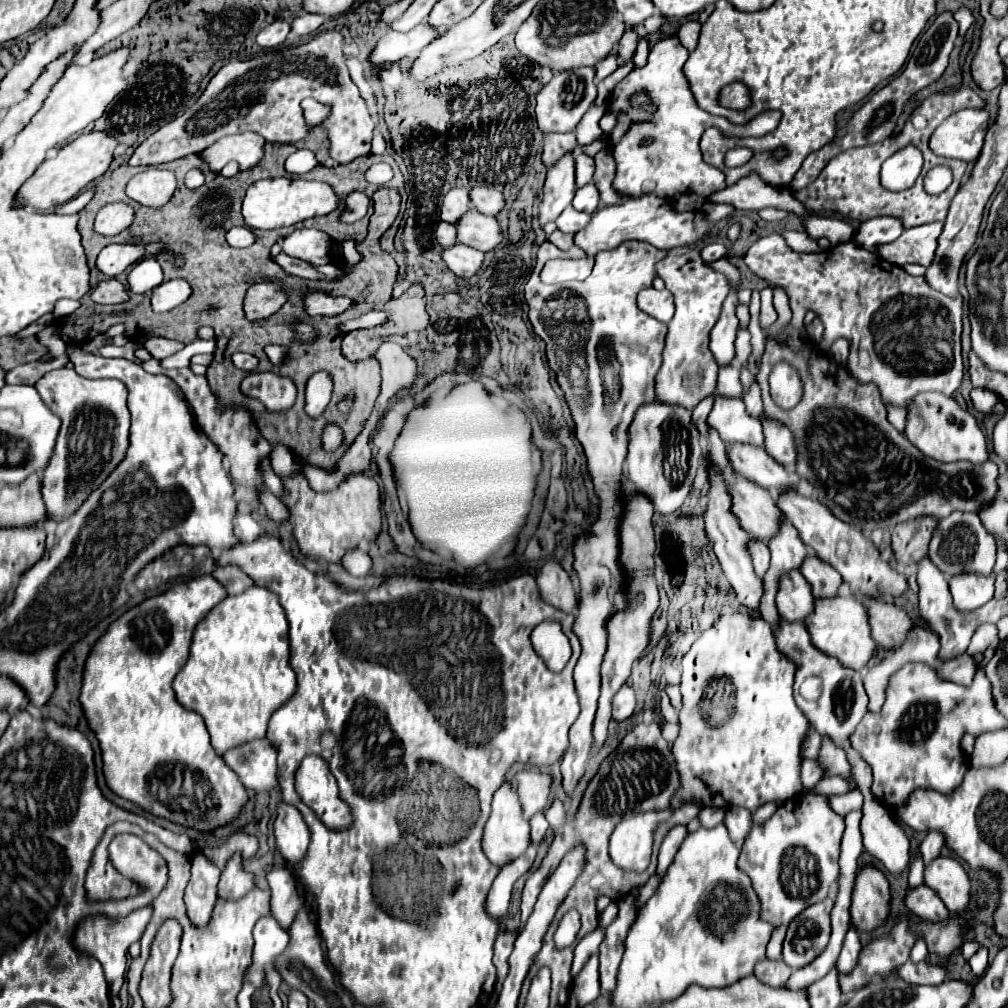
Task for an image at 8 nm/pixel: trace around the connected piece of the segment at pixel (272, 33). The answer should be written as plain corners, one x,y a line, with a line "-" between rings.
276,20
276,22
268,24
268,26
256,36
256,42
258,42
258,46
262,46
262,48
274,48
274,46
278,46
278,44
282,44
282,42
286,40
288,32
290,32
290,24
284,22
284,20

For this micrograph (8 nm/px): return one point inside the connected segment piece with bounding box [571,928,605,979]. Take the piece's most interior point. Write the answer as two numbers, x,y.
589,945

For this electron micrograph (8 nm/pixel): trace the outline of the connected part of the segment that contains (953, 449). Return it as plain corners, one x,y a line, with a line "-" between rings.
926,392
918,394
908,408
908,424
906,424
906,438
928,458
936,462
974,462
982,464
988,462
988,446
984,432
980,430
976,418
962,410
954,398
948,398
940,392

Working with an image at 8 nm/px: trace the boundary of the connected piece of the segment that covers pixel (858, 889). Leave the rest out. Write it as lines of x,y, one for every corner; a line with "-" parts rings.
866,864
858,870
858,880
854,880
854,894
850,916
852,924
862,930
878,928
888,916
890,890
886,876
872,864

